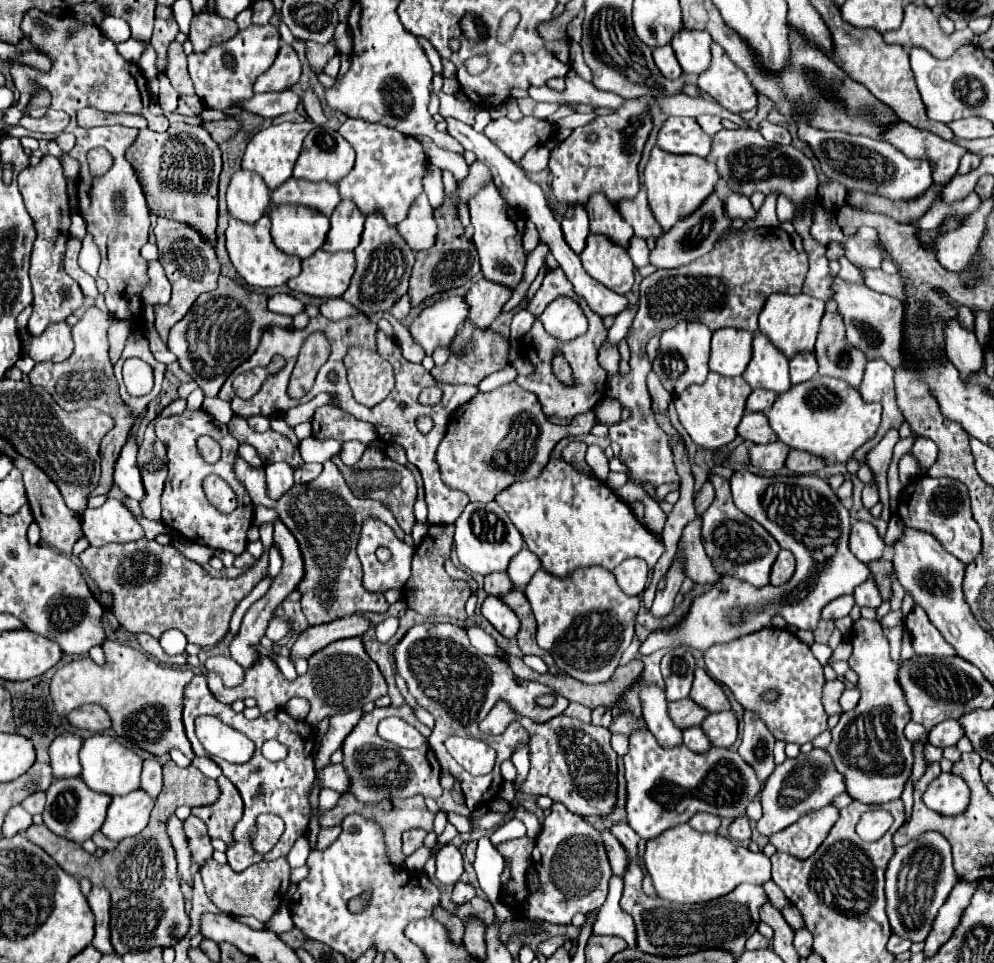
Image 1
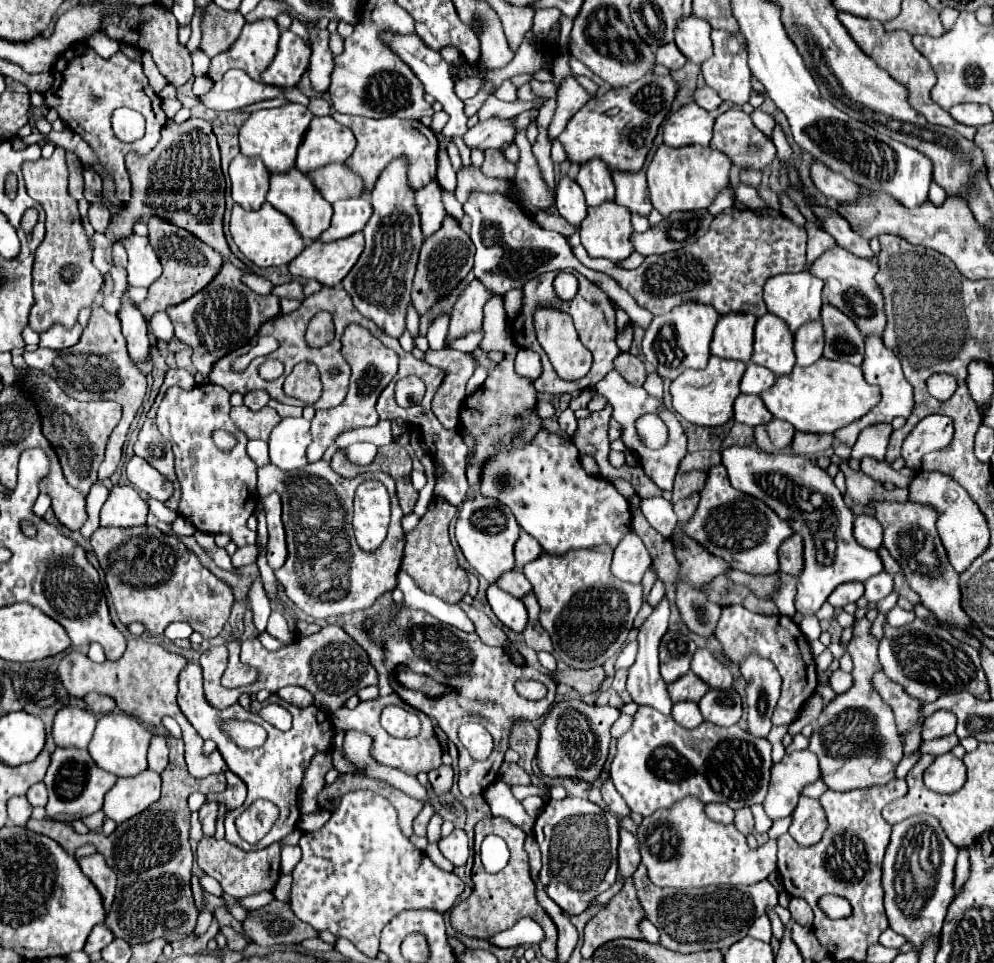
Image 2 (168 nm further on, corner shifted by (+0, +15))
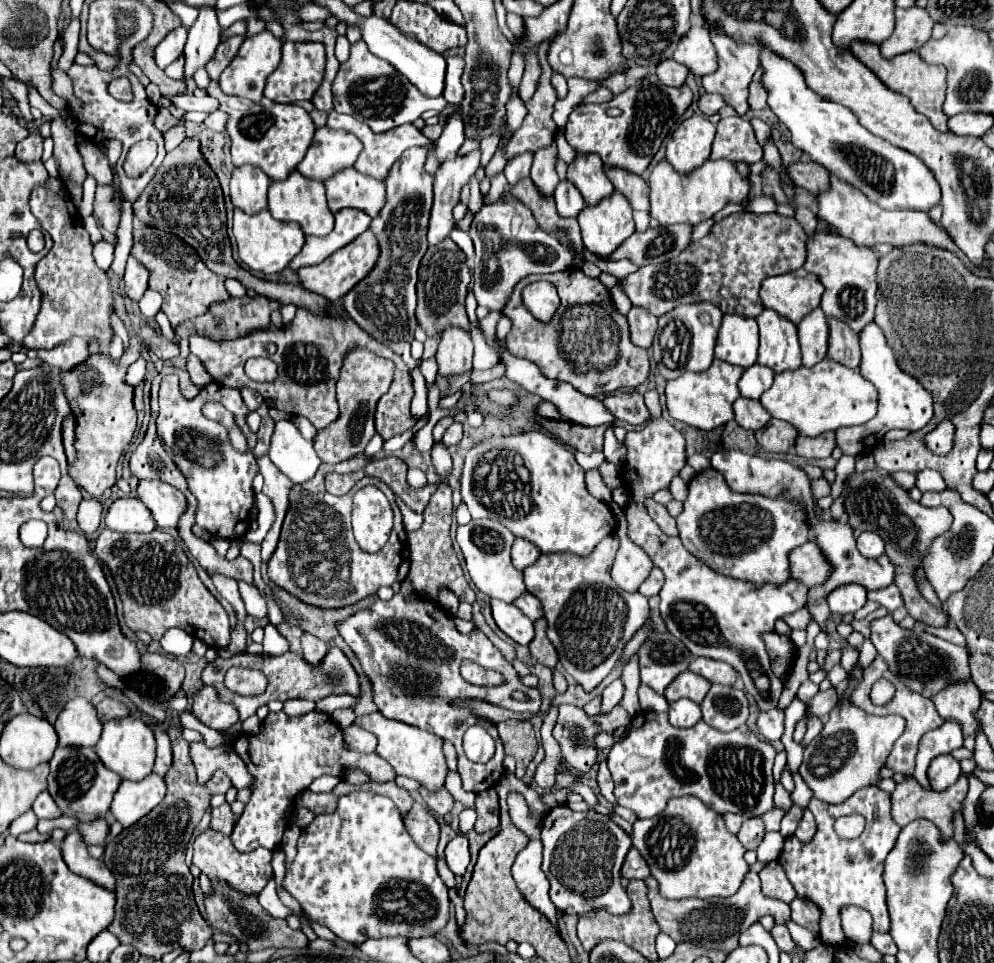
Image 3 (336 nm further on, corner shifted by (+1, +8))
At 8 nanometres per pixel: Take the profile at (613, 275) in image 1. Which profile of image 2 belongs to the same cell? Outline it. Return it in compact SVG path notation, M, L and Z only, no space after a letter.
M615 202L589 208L579 234L583 248L591 258L607 258L613 264L619 264L633 252L629 210Z

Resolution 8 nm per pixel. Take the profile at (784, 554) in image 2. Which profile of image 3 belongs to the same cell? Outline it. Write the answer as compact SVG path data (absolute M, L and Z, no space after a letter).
M804 543L790 553L790 573L792 579L806 587L818 587L828 581L832 565L824 559L824 553L816 547L816 543Z

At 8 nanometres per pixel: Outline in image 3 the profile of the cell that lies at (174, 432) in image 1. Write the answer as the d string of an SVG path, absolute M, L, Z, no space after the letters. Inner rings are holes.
M166 375L160 383L160 413L156 419L156 431L166 451L172 455L172 461L188 479L190 491L198 499L196 523L216 537L240 539L248 531L248 513L254 503L252 479L258 473L258 463L250 451L240 453L230 445L228 429L224 425L202 415L202 405L206 401L220 401L226 409L230 409L236 417L236 425L248 441L248 447L252 449L256 445L256 433L252 433L246 423L246 415L250 411L244 405L238 389L210 383L194 399L188 401L180 393L178 375ZM194 453L206 453L206 467L196 461Z

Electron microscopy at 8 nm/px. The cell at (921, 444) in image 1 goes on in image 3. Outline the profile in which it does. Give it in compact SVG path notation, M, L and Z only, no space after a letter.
M946 419L932 433L928 433L924 441L932 453L946 455L952 449L952 437L954 437L954 425Z

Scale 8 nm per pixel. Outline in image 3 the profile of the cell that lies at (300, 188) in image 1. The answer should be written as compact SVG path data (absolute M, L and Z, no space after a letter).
M354 167L336 173L324 185L328 207L334 213L344 207L354 207L368 213L370 217L376 217L384 207L384 183L358 173Z

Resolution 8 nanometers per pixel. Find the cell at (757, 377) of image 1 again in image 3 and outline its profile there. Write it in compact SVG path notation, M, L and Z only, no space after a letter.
M764 309L756 317L760 325L758 363L770 367L774 373L798 369L802 365L796 325L772 309Z

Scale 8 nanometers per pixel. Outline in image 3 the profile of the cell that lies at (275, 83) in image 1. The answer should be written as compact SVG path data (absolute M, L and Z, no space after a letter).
M286 41L282 45L282 63L278 69L268 77L264 95L274 103L294 103L302 99L312 99L324 79L324 63L326 63L326 49L322 43L308 41L308 43L292 43Z

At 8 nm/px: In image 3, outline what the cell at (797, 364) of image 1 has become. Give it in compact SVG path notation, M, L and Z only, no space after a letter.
M816 309L798 323L798 337L802 349L802 365L812 367L826 357L828 351L828 321L826 315Z

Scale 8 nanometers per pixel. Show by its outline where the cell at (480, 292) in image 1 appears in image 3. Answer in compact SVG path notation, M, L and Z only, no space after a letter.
M458 327L444 329L436 353L438 375L450 379L454 375L468 373L472 369L472 351L472 339L466 331Z

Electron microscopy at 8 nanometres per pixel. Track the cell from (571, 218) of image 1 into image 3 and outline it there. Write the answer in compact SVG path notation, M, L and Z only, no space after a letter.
M560 181L554 191L556 207L562 217L578 217L578 213L584 207L584 199L580 191L570 181Z

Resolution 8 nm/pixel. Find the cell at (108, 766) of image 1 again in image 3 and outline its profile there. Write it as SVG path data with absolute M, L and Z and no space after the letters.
M134 717L106 721L102 737L94 749L108 769L116 771L122 779L130 779L130 781L140 781L146 775L150 775L156 759L156 741L152 729L142 719L134 719Z

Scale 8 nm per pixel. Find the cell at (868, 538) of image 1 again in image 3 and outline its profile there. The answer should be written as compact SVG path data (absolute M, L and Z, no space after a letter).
M870 531L860 533L856 537L856 543L858 543L858 551L868 559L876 559L876 557L884 555L884 541L876 533L870 533Z

